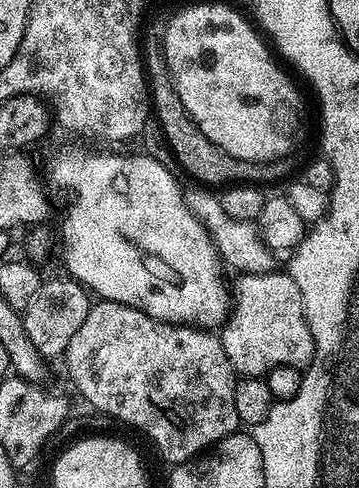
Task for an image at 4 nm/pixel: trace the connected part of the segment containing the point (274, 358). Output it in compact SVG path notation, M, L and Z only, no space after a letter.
M289 272L244 273L232 281L232 308L220 329L224 355L232 363L235 374L242 377L265 378L280 365L305 370L314 357L314 336L306 322L300 287L290 278Z

